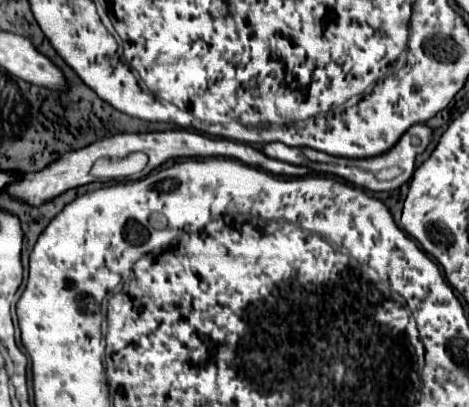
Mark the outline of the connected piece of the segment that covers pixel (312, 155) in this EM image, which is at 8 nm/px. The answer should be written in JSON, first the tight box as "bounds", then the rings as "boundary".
{"bounds":[264,123,432,191],"boundary":[[[418,123],[408,129],[408,133],[402,135],[402,139],[384,155],[380,157],[370,157],[370,159],[346,159],[346,157],[332,157],[328,153],[316,151],[316,149],[298,149],[298,147],[288,147],[282,143],[268,143],[264,145],[264,153],[268,157],[274,157],[278,161],[290,161],[292,165],[306,165],[314,173],[328,173],[328,175],[338,175],[358,187],[366,187],[370,191],[392,191],[404,185],[412,173],[414,173],[414,161],[418,153],[424,153],[428,143],[432,139],[432,129],[424,123]]]}

